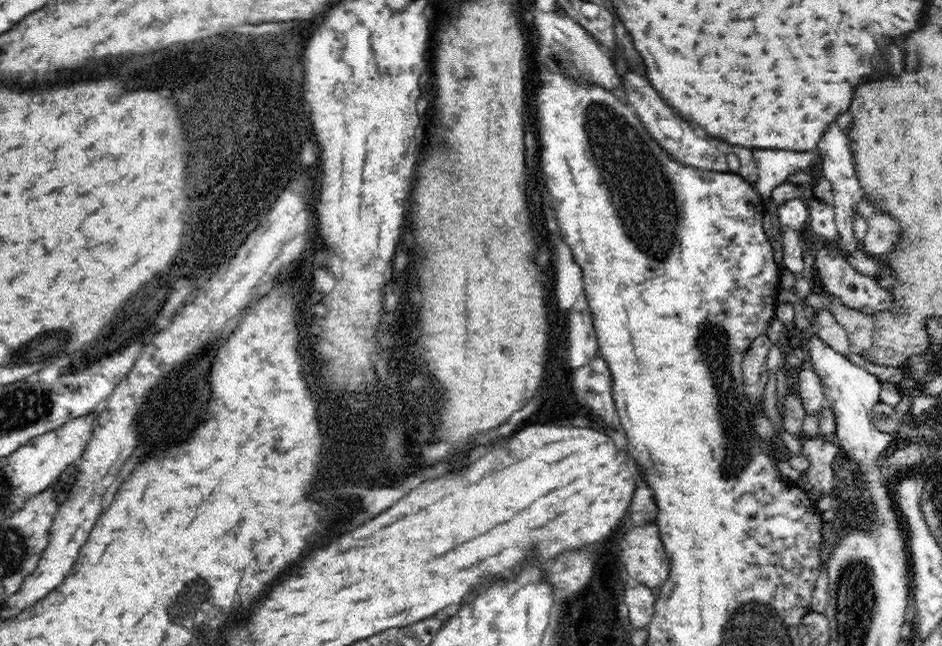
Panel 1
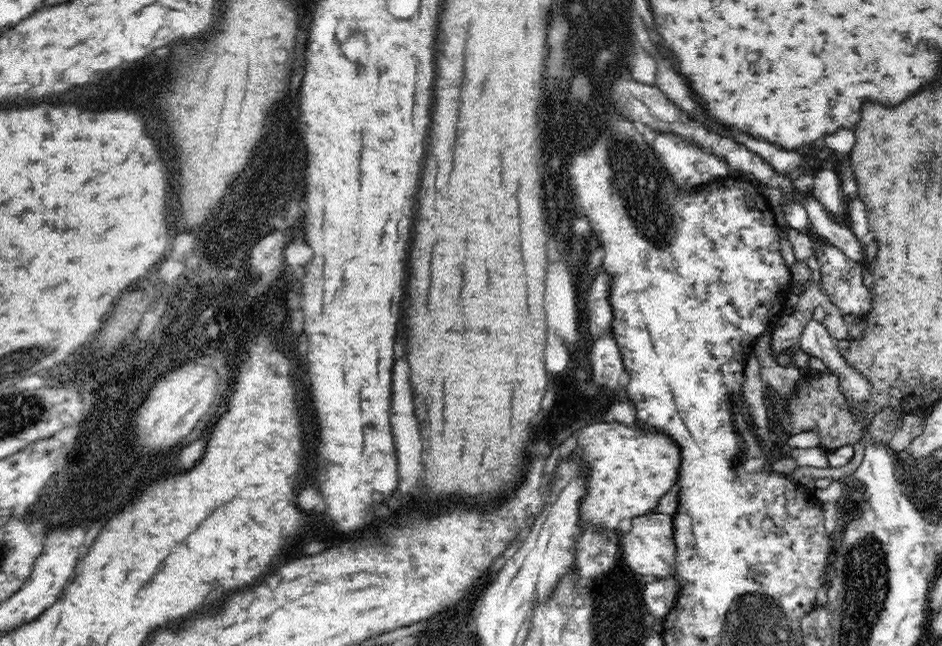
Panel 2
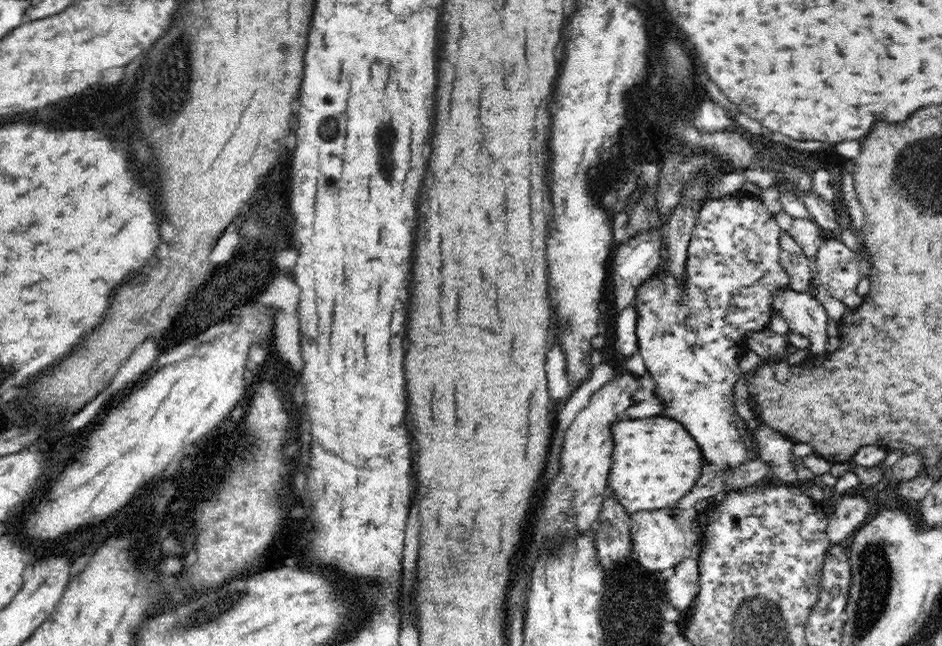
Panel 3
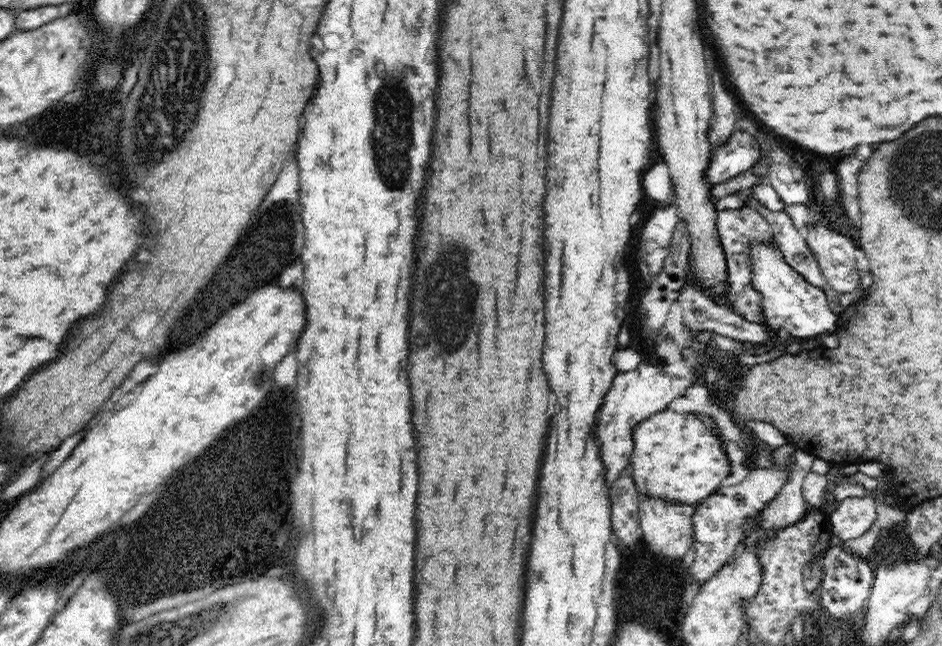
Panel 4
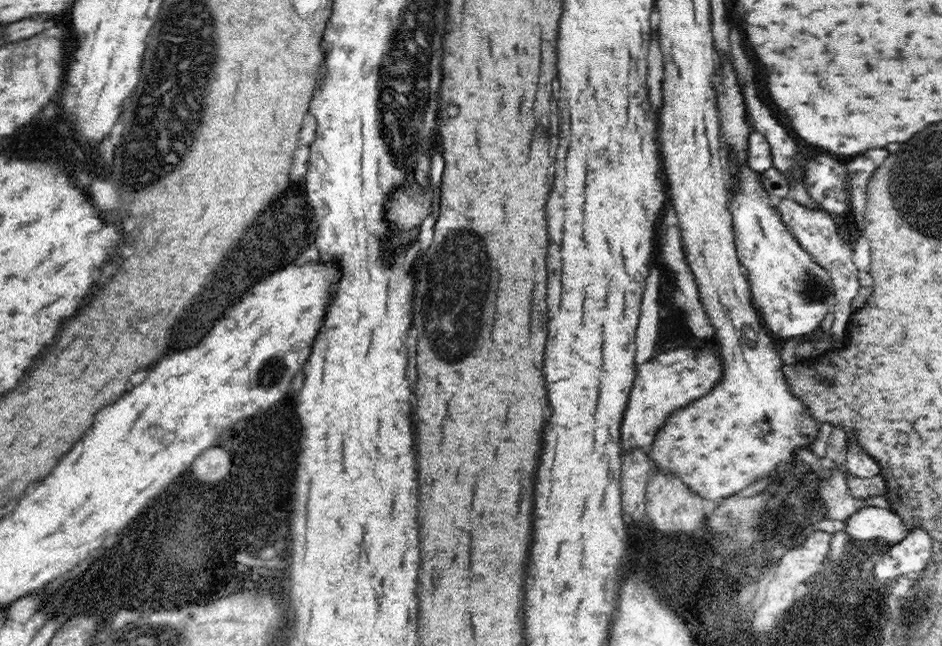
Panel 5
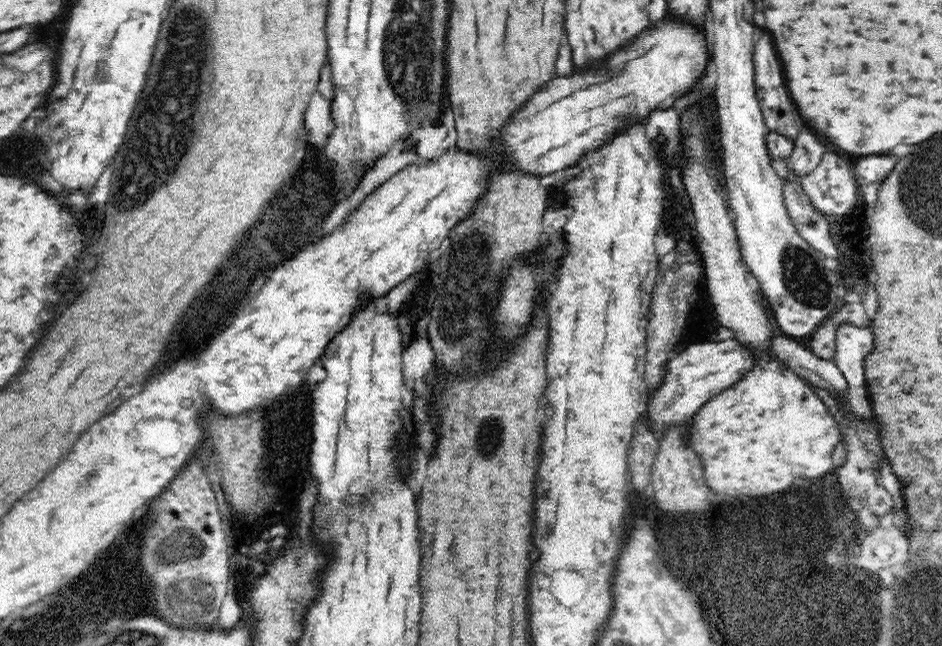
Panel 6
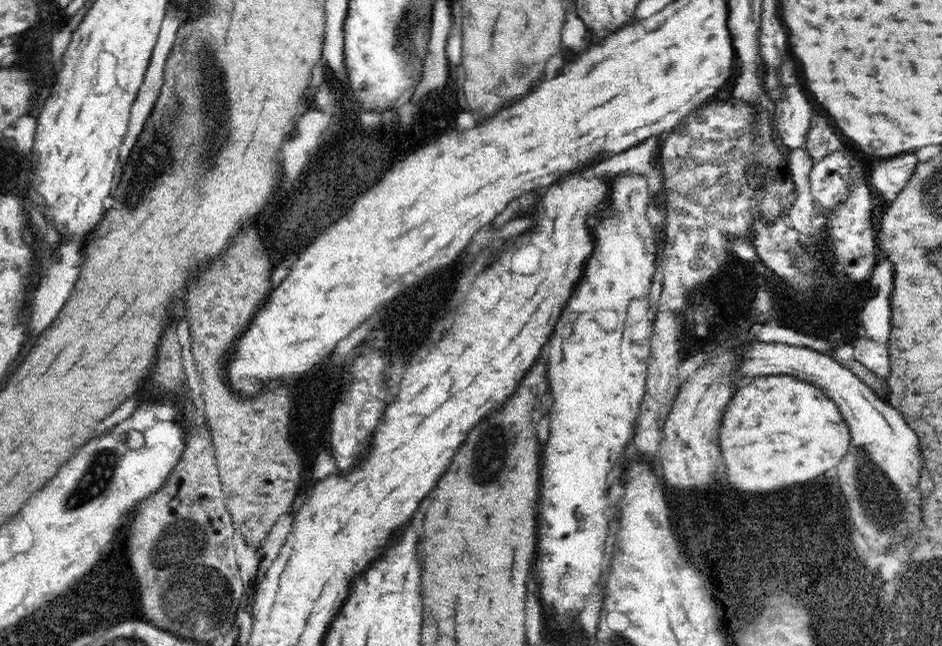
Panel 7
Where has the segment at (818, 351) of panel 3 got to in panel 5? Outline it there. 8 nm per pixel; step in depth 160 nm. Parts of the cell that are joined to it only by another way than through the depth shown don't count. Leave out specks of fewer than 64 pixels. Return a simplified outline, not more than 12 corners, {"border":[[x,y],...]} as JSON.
{"border":[[740,166],[737,255],[776,337],[806,336],[836,304],[816,264]]}

